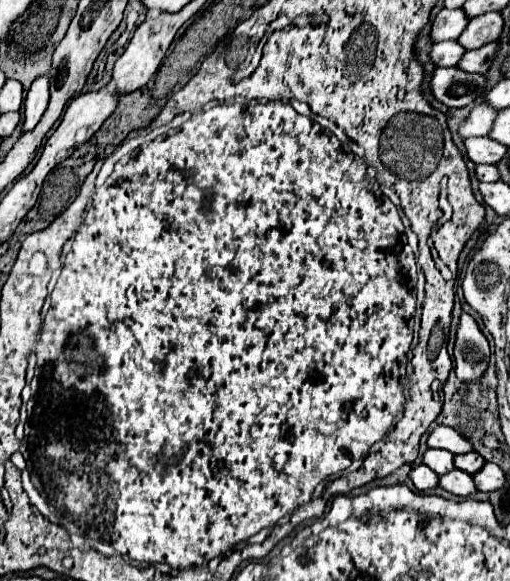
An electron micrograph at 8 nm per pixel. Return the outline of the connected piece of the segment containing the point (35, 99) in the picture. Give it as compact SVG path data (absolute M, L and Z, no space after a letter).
M43 76L35 80L27 92L23 110L23 132L29 132L37 126L47 108L47 102L49 102L49 78Z

